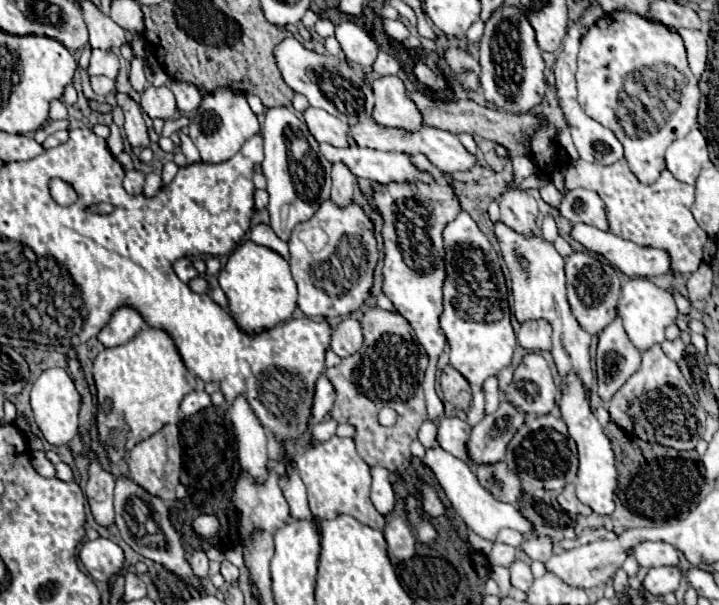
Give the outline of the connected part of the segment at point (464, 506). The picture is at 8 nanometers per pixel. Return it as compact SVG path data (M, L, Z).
M432 447L432 449L426 449L426 455L422 459L424 465L428 465L440 487L444 489L446 497L450 499L454 511L466 521L466 525L470 529L474 529L480 537L484 539L496 539L496 533L504 527L512 527L512 529L518 529L520 533L528 533L530 531L530 523L520 515L520 511L514 507L514 505L508 505L508 503L502 503L502 501L496 501L496 497L492 497L492 493L488 493L488 489L484 489L480 485L480 481L476 481L476 473L470 469L470 465L458 457L452 457L450 453L446 453L442 447Z

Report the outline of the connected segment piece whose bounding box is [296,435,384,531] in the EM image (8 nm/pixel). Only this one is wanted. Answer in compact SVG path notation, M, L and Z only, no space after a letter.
M332 437L326 443L320 443L296 459L296 469L308 489L310 509L316 517L332 519L336 515L352 515L360 523L372 529L384 529L382 515L374 509L370 501L370 467L356 453L354 441L350 437Z

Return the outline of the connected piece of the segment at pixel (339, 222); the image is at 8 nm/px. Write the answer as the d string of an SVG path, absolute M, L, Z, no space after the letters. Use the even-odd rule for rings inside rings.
M324 201L310 221L294 227L288 247L292 255L290 271L298 285L298 307L304 311L306 317L344 317L364 303L372 287L372 273L378 261L378 249L372 233L372 221L356 203L350 203L346 209L338 209L332 201Z

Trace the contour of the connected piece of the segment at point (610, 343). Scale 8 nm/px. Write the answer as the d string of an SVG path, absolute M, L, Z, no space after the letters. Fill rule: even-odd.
M616 317L598 335L598 395L608 403L626 379L640 367L640 351L628 341L622 321Z

